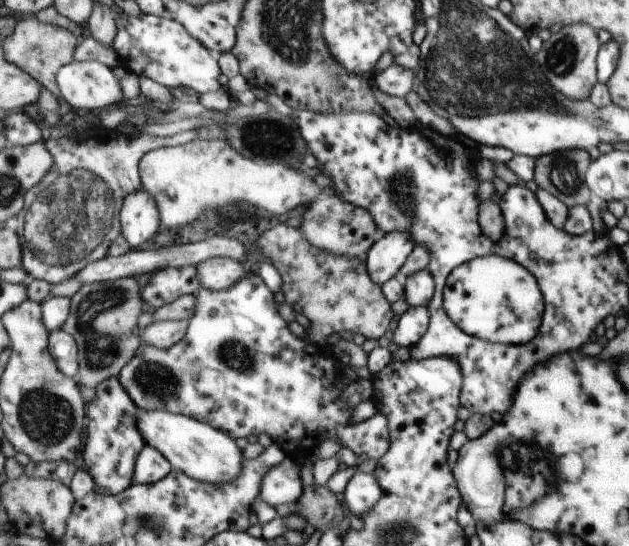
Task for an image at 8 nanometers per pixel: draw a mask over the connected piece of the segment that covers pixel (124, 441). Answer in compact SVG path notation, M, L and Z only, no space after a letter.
M112 377L96 387L97 397L88 405L88 441L83 468L92 475L96 491L116 495L126 491L135 481L135 467L140 453L147 446L138 429L138 406L119 377Z

